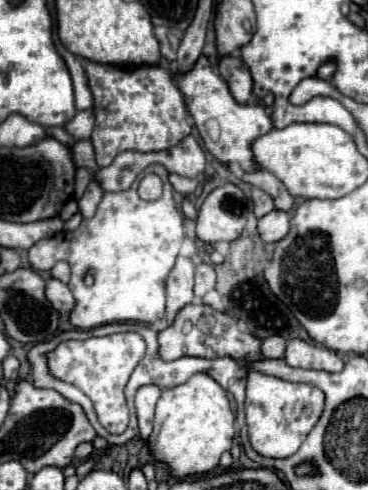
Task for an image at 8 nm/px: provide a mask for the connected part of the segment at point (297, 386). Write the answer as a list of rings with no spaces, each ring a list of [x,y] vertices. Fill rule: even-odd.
[[[248,365],[246,377],[246,423],[250,443],[262,457],[290,457],[298,451],[306,435],[318,423],[324,407],[322,389],[310,383],[290,383],[272,375],[264,375]]]

